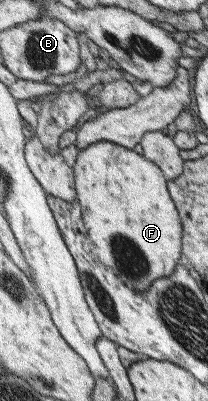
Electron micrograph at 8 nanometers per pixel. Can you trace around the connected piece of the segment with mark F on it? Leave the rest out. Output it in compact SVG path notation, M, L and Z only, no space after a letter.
M98 142L79 150L75 161L76 200L86 207L86 227L91 250L98 261L113 269L130 288L144 292L157 279L170 277L183 253L184 224L169 190L170 180L146 156L114 142Z

